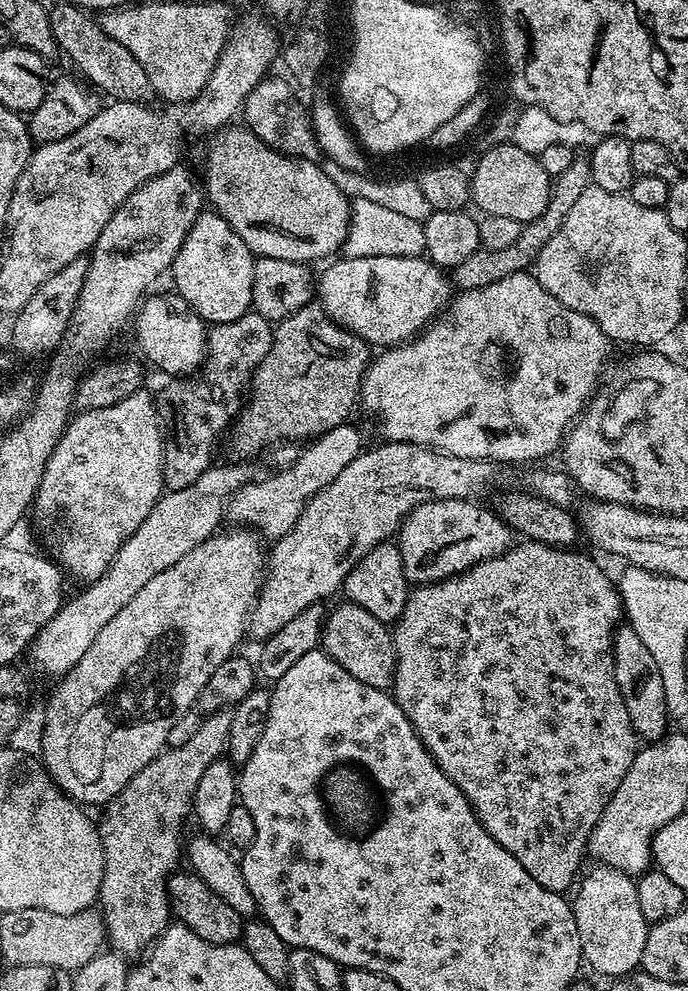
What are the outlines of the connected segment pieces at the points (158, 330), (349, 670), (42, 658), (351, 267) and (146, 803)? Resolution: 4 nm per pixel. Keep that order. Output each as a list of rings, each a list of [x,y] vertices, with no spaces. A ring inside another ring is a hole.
[[[169,294],[169,296],[152,296],[152,297],[151,296],[152,295],[149,295],[147,299],[145,299],[143,303],[139,305],[138,311],[135,313],[135,316],[134,316],[134,324],[136,320],[136,344],[138,347],[140,347],[140,352],[141,352],[141,354],[139,353],[139,355],[143,357],[143,359],[147,361],[149,365],[151,365],[150,363],[152,363],[154,367],[161,368],[161,370],[164,372],[169,372],[167,375],[172,378],[184,378],[184,377],[187,377],[189,374],[195,373],[192,371],[194,371],[195,368],[197,371],[197,369],[199,369],[204,362],[204,346],[206,343],[205,321],[200,319],[200,316],[197,314],[197,312],[195,312],[195,310],[192,307],[190,307],[187,304],[187,302],[185,302],[181,298],[181,296],[178,296],[175,294]]]
[[[343,603],[325,615],[319,647],[331,660],[338,662],[346,674],[358,678],[358,682],[366,682],[366,686],[375,688],[391,689],[396,673],[396,651],[389,625],[374,618],[374,614],[362,610],[362,606]]]
[[[247,463],[224,464],[213,466],[205,470],[202,478],[182,490],[173,492],[165,491],[160,500],[146,514],[146,522],[130,534],[128,541],[120,547],[114,562],[104,571],[103,576],[91,581],[85,592],[80,592],[76,597],[67,599],[42,626],[42,630],[32,640],[30,645],[30,657],[32,664],[40,672],[48,676],[59,678],[66,675],[94,646],[94,638],[102,631],[102,626],[150,582],[162,570],[170,570],[178,558],[186,558],[194,546],[198,546],[206,538],[210,538],[221,527],[220,519],[223,521],[226,516],[228,501],[234,493],[253,479],[254,473],[247,468]]]
[[[423,255],[418,257],[354,257],[349,258],[336,258],[327,265],[328,269],[324,273],[319,273],[318,279],[314,284],[314,292],[318,297],[320,307],[326,310],[326,314],[335,324],[341,324],[346,330],[350,330],[355,336],[360,336],[369,346],[395,346],[397,344],[405,343],[417,336],[441,315],[440,312],[449,307],[450,301],[454,296],[454,285],[450,279],[449,273],[445,269],[440,268],[438,265],[433,264],[431,260],[425,258]]]
[[[224,705],[219,708],[218,711],[209,713],[205,718],[204,722],[200,723],[193,729],[193,732],[188,736],[186,742],[180,747],[169,747],[152,759],[146,766],[142,768],[127,783],[127,786],[122,789],[112,800],[109,800],[108,803],[103,807],[102,812],[104,812],[101,820],[98,820],[98,831],[101,835],[101,840],[103,842],[104,850],[104,872],[103,880],[100,883],[100,894],[98,897],[98,906],[100,909],[101,916],[104,919],[104,926],[106,931],[106,938],[111,946],[111,949],[125,957],[131,958],[132,955],[138,954],[141,955],[146,949],[150,948],[152,944],[155,943],[157,937],[164,932],[164,929],[168,927],[171,918],[172,918],[172,907],[168,900],[168,879],[171,875],[175,873],[175,870],[179,867],[178,862],[182,860],[182,851],[184,848],[184,822],[191,815],[192,809],[192,796],[197,790],[198,781],[202,778],[203,772],[206,771],[206,767],[210,765],[216,759],[219,759],[223,752],[225,751],[228,736],[230,732],[230,723],[234,719],[234,706],[233,705]]]

